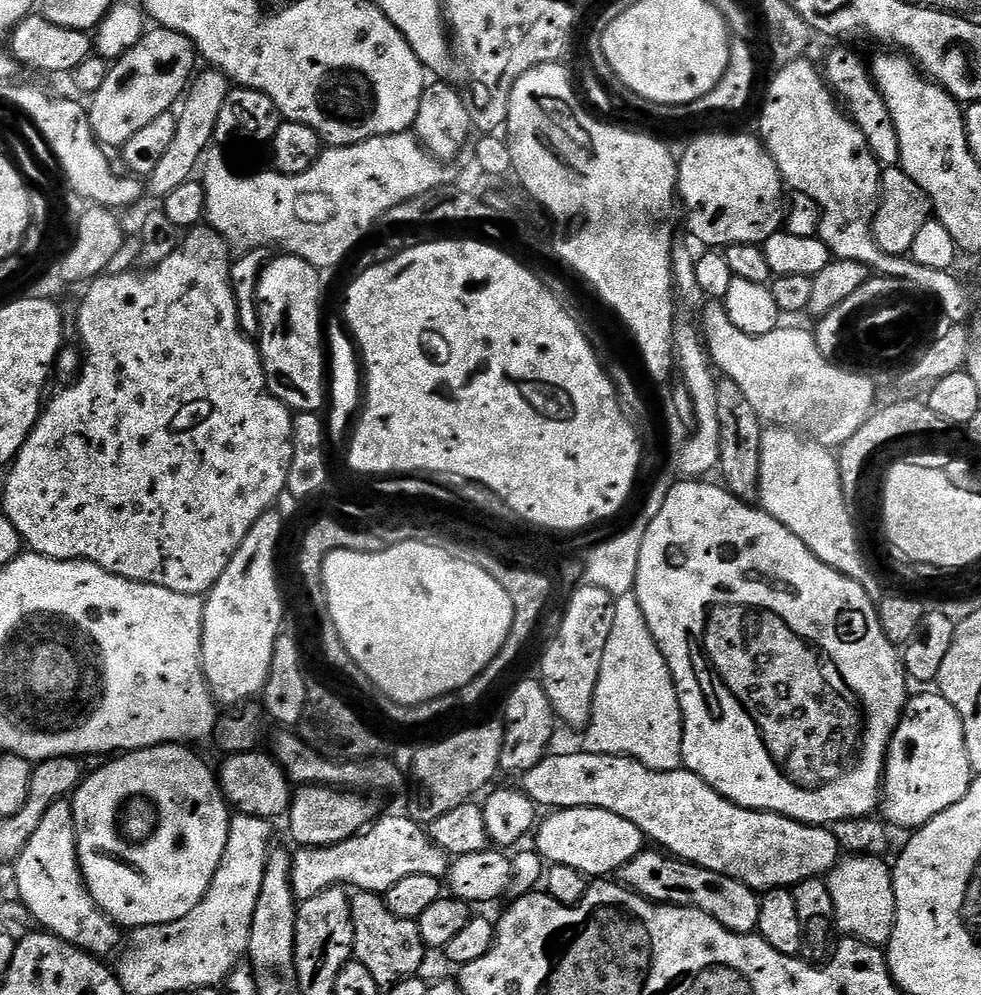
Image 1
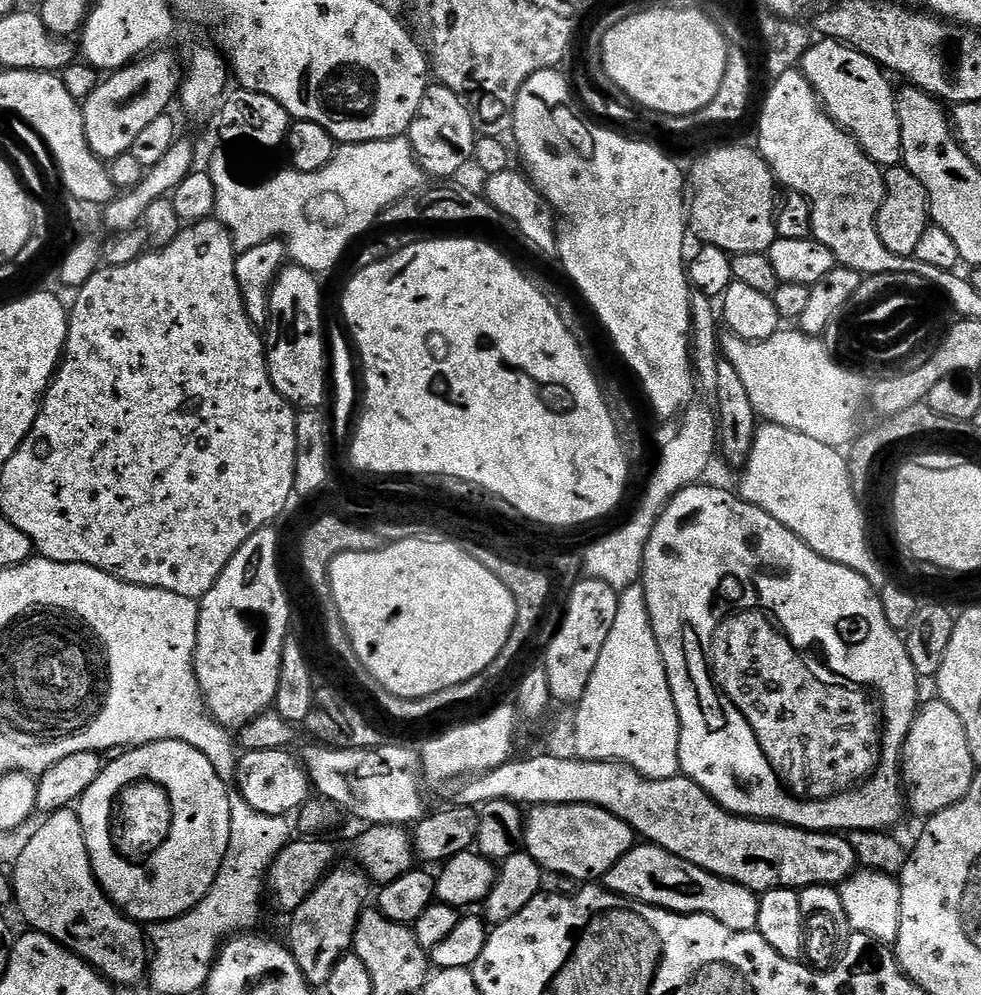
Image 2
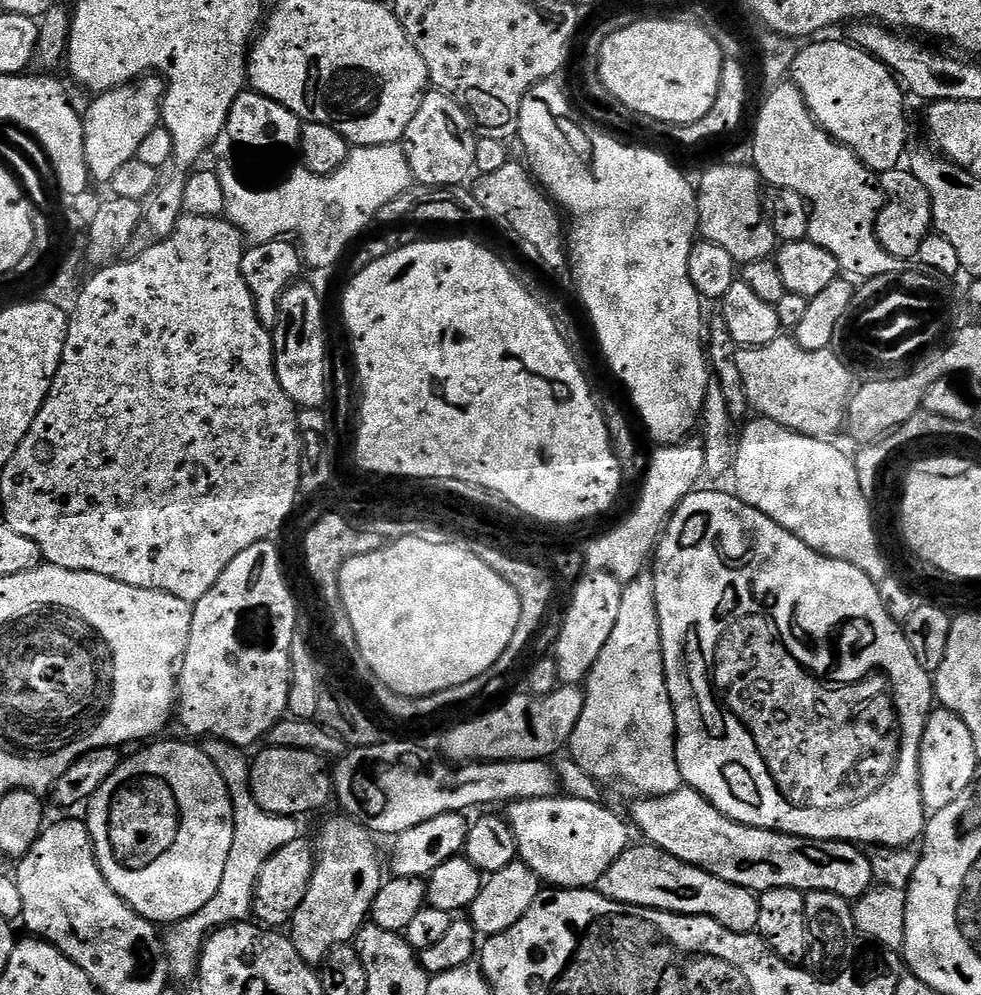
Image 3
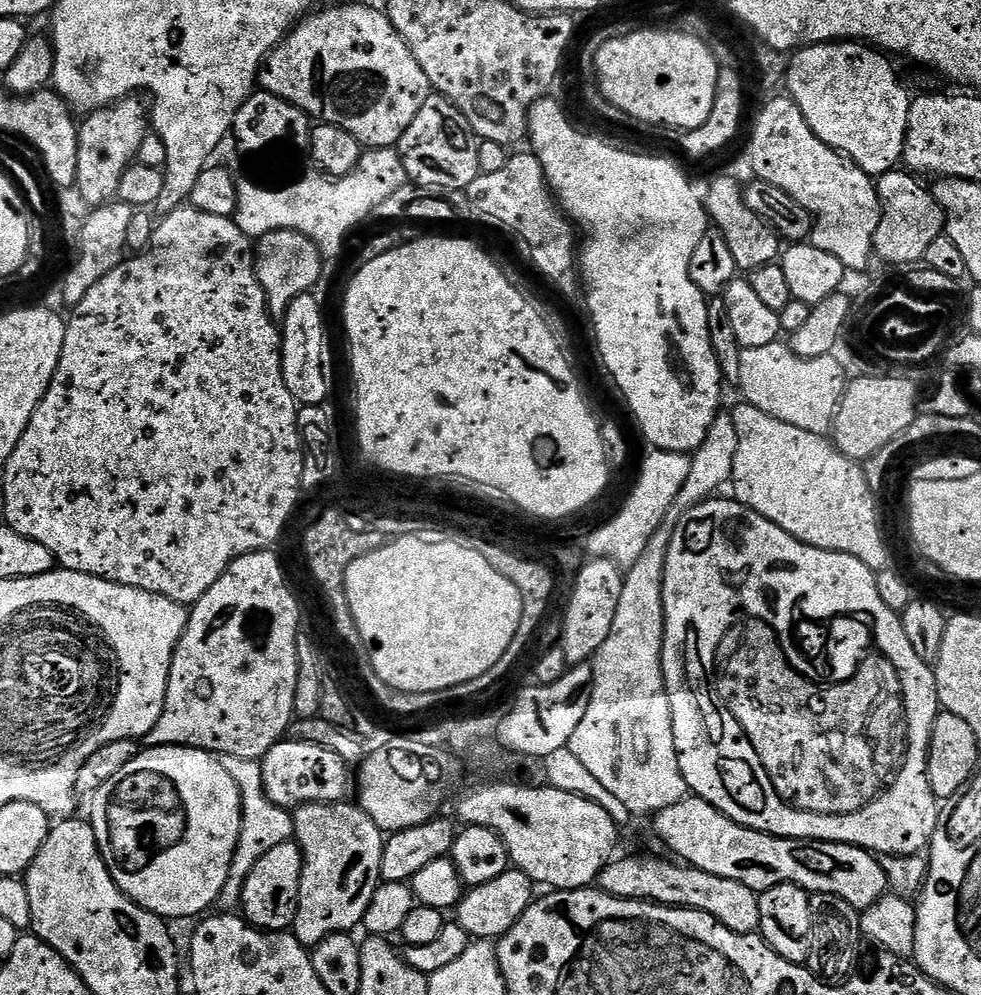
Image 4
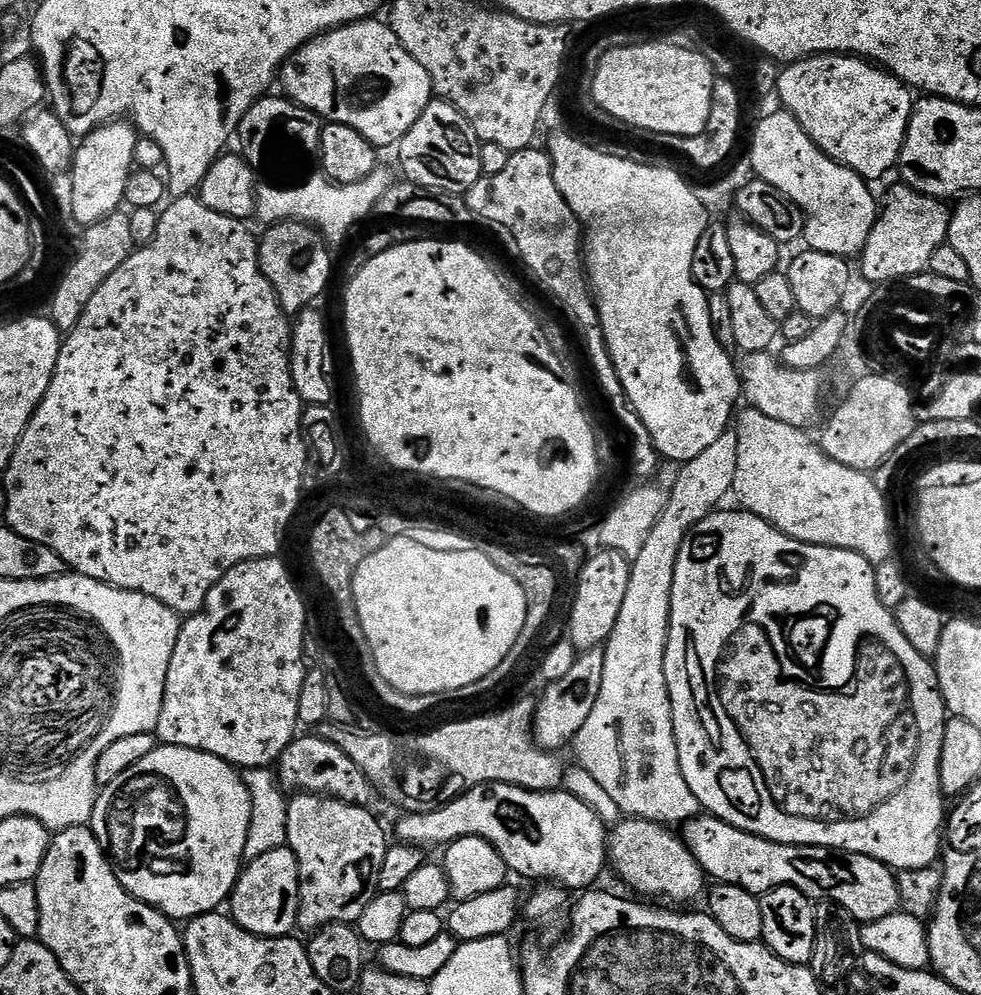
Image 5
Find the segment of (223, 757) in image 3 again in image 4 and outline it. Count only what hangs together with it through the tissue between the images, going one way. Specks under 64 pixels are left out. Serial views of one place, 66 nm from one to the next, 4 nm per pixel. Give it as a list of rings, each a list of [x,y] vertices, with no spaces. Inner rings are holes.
[[[238,758],[234,761],[234,766],[229,767],[228,773],[230,778],[234,778],[242,798],[242,830],[238,838],[238,846],[234,850],[234,858],[230,862],[230,874],[226,878],[226,886],[219,899],[221,905],[225,904],[228,907],[225,909],[232,910],[239,905],[244,883],[250,878],[250,872],[254,870],[254,866],[258,866],[258,861],[268,851],[274,850],[274,846],[282,846],[282,842],[295,837],[296,822],[289,809],[274,806],[274,802],[270,802],[270,798],[266,796],[266,786],[262,784],[260,761]]]

